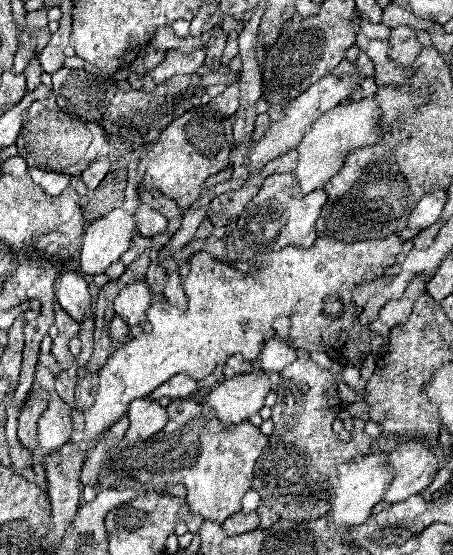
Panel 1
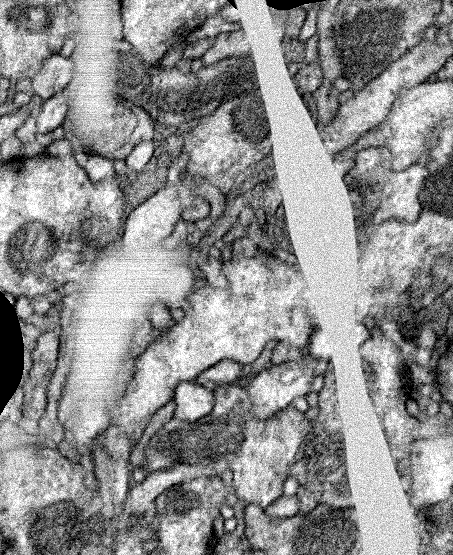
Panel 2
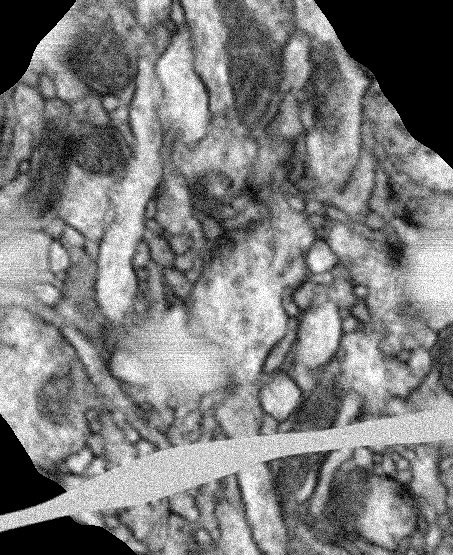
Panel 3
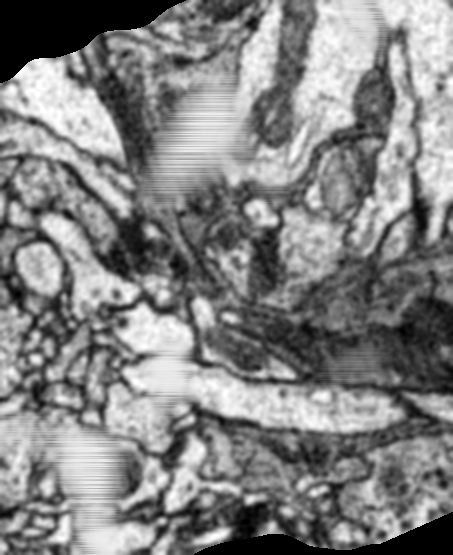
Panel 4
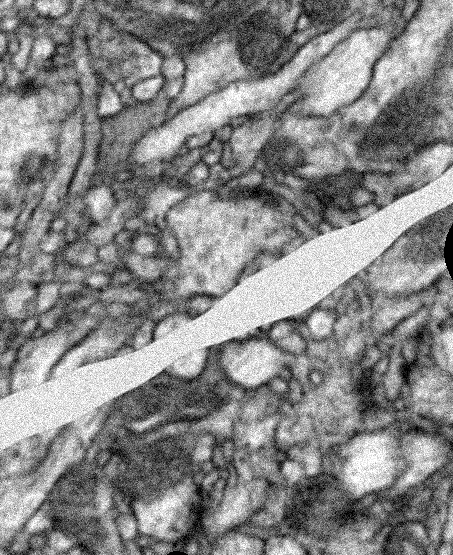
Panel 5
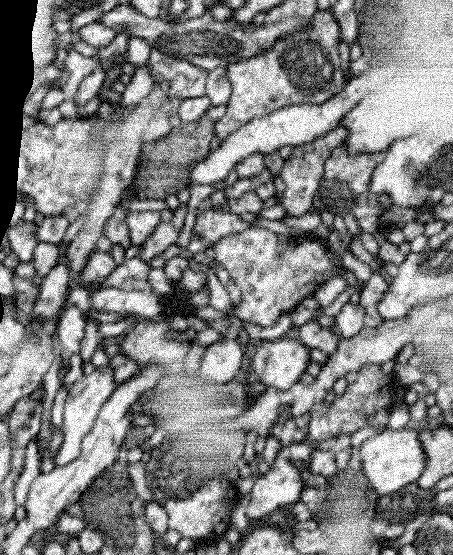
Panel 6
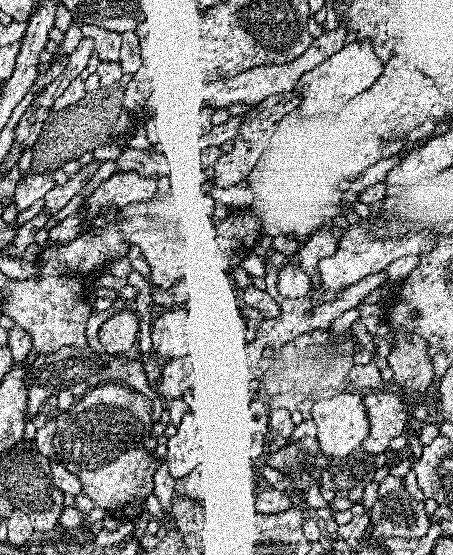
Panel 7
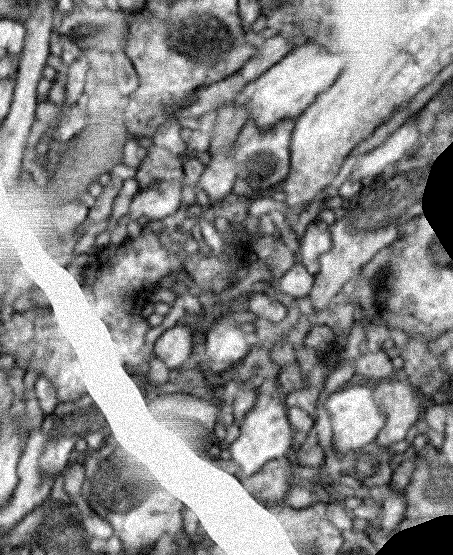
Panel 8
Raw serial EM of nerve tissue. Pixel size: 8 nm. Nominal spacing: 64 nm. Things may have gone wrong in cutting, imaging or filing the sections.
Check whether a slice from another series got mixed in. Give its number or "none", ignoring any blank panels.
4

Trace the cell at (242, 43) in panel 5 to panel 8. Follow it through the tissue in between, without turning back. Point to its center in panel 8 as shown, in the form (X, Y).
(175, 48)

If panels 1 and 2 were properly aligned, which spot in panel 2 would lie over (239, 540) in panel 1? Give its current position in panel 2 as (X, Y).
(279, 526)

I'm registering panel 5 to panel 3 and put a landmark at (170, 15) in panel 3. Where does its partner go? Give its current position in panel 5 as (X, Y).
(405, 8)

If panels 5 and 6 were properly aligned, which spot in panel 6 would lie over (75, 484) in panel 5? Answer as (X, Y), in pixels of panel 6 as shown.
(108, 483)

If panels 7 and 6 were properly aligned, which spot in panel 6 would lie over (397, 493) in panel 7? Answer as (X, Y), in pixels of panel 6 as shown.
(444, 531)

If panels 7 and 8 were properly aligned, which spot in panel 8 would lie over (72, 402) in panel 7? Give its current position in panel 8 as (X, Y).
(101, 445)

